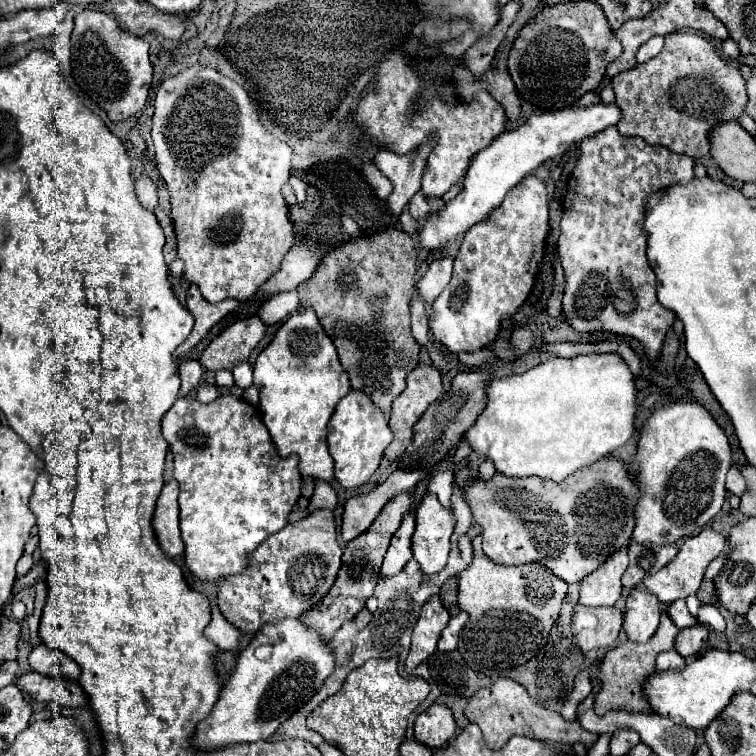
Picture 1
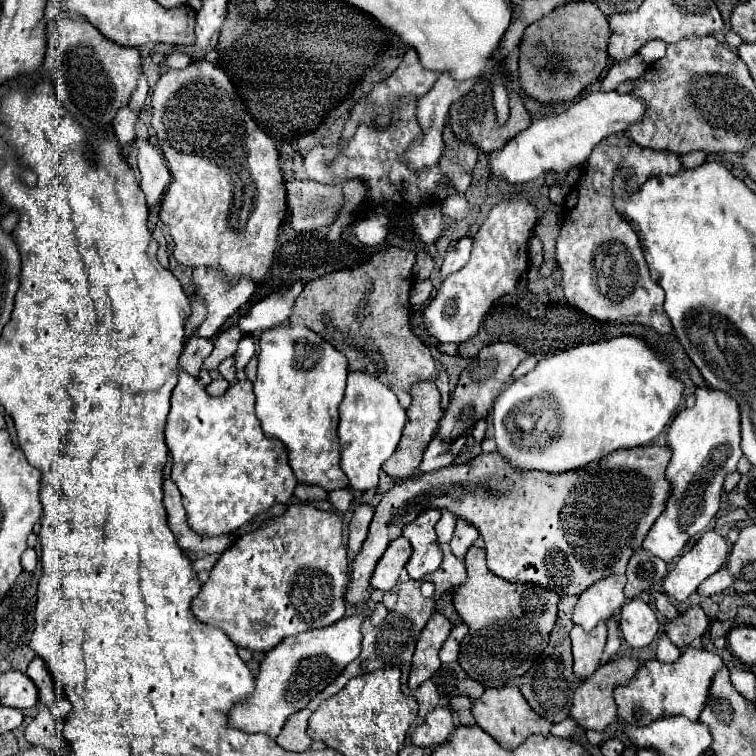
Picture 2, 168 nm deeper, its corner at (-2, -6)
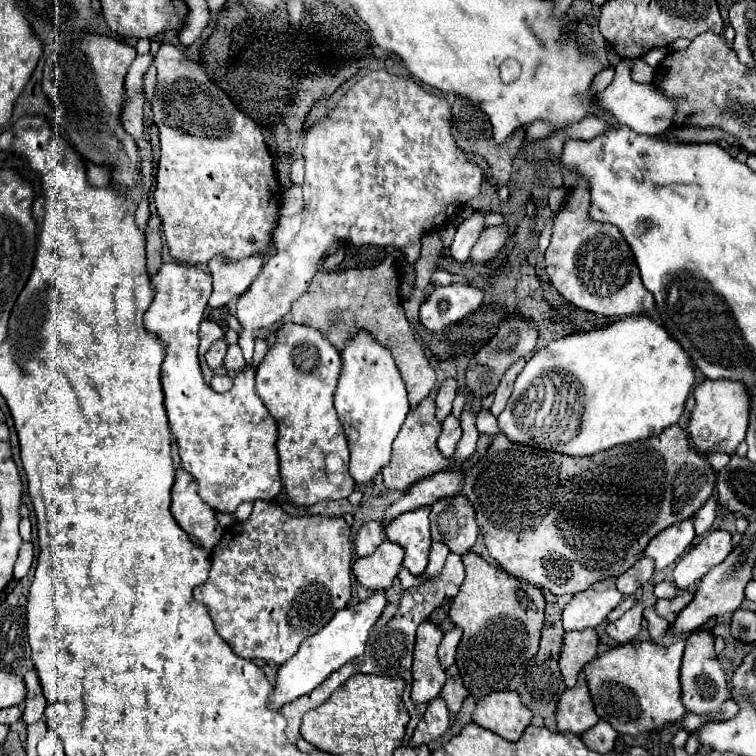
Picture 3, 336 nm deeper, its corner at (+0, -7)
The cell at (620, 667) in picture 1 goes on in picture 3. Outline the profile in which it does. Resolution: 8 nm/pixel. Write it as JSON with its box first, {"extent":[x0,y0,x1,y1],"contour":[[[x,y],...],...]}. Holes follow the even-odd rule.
{"extent":[556,675,600,735],"contour":[[[580,675],[576,687],[566,689],[564,695],[560,695],[556,721],[562,733],[574,733],[574,735],[586,733],[600,721],[600,717],[594,711],[588,681],[584,679],[584,675]]]}

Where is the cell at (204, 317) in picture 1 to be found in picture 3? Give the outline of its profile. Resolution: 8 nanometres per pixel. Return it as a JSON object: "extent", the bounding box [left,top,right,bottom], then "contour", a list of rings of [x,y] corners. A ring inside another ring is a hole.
{"extent":[208,255,262,309],"contour":[[[260,255],[242,259],[238,263],[228,263],[224,257],[214,257],[208,263],[210,275],[214,279],[214,291],[208,299],[210,309],[222,309],[226,307],[232,299],[244,295],[252,281],[258,277],[262,269],[262,259]]]}

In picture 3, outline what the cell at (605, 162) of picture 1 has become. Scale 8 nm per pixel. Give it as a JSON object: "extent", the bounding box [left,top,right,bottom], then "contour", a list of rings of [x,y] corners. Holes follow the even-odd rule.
{"extent":[546,179,656,317],"contour":[[[580,179],[570,191],[566,205],[556,215],[550,245],[546,249],[546,273],[558,293],[584,311],[604,317],[650,315],[656,307],[656,301],[640,281],[634,253],[618,227],[610,223],[598,223],[588,215],[588,187],[588,181]]]}

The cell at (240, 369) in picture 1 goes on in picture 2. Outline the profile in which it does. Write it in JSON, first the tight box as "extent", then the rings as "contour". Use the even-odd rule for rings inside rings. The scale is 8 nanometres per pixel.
{"extent":[234,334,254,370],"contour":[[[250,334],[240,340],[238,350],[236,350],[234,356],[236,356],[236,366],[238,366],[238,370],[242,370],[242,368],[250,362],[250,358],[254,356],[254,340],[252,340]]]}

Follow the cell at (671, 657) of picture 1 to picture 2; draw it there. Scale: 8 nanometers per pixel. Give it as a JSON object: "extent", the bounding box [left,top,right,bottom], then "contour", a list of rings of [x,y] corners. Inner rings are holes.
{"extent":[656,634,680,662],"contour":[[[662,634],[662,636],[658,638],[656,658],[658,658],[660,662],[674,662],[678,656],[680,656],[680,650],[678,650],[674,644],[670,644],[668,634]]]}

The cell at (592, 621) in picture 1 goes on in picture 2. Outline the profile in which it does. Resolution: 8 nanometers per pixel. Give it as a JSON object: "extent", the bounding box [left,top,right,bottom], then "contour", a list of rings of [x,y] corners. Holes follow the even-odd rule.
{"extent":[570,622,606,680],"contour":[[[600,622],[590,632],[584,632],[580,626],[574,626],[570,638],[574,652],[574,674],[584,680],[600,666],[600,658],[606,646],[606,622]]]}

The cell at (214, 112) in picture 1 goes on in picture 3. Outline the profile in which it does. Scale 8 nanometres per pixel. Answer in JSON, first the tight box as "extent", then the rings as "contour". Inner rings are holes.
{"extent":[152,43,280,265],"contour":[[[162,43],[156,55],[156,69],[158,79],[152,113],[154,125],[160,129],[162,151],[156,171],[154,201],[170,255],[178,263],[204,265],[214,255],[224,255],[228,261],[240,261],[262,253],[270,245],[272,231],[278,225],[280,187],[260,127],[234,107],[228,95],[208,77],[204,63],[188,59],[178,47]]]}

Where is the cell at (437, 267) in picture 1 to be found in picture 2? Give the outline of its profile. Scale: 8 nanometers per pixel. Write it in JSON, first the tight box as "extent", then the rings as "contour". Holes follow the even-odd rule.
{"extent":[440,236,472,278],"contour":[[[464,236],[464,238],[460,238],[460,240],[456,242],[454,250],[446,254],[446,260],[444,260],[442,270],[440,270],[442,278],[446,278],[446,276],[450,276],[452,272],[460,270],[460,268],[468,262],[468,258],[470,258],[470,250],[472,250],[472,236]]]}

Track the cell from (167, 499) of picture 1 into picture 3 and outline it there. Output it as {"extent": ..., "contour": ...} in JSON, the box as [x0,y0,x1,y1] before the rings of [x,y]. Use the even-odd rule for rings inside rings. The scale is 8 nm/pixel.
{"extent":[170,469,224,553],"contour":[[[182,469],[176,471],[176,481],[172,485],[170,511],[180,529],[194,537],[194,541],[198,541],[208,553],[224,535],[216,513],[196,495],[196,483],[192,483],[192,477]]]}

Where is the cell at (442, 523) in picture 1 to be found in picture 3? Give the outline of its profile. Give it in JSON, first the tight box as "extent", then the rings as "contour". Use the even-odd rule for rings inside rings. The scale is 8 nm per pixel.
{"extent":[386,507,430,575],"contour":[[[420,507],[416,511],[404,513],[396,517],[386,527],[386,537],[404,547],[404,567],[412,575],[422,575],[428,565],[428,551],[430,551],[430,507]]]}

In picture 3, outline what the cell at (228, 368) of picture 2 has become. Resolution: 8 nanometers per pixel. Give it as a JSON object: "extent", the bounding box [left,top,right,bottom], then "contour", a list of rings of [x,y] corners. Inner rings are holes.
{"extent":[224,345,246,371],"contour":[[[230,345],[230,347],[228,347],[228,353],[226,353],[226,357],[224,357],[224,367],[226,367],[228,371],[240,371],[240,369],[246,367],[244,357],[242,357],[242,351],[240,351],[238,345]]]}

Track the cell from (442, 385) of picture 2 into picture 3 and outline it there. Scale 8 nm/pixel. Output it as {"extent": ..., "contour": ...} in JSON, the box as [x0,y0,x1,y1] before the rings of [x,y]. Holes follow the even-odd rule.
{"extent":[436,379,456,421],"contour":[[[446,379],[442,385],[440,385],[440,391],[438,391],[438,397],[436,397],[436,419],[438,421],[444,421],[448,415],[450,415],[450,409],[452,409],[452,401],[456,397],[456,379]]]}

